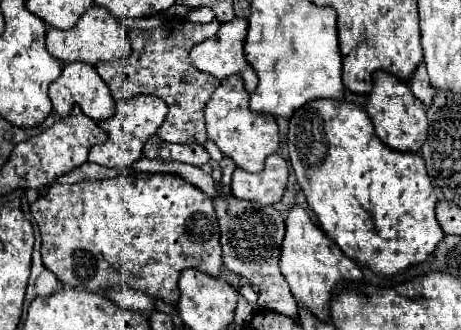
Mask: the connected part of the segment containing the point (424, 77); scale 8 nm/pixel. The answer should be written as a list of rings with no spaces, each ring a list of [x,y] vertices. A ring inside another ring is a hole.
[[[423,61],[419,63],[419,67],[415,69],[413,77],[409,79],[409,87],[411,87],[413,95],[419,97],[419,99],[423,101],[425,107],[431,105],[431,99],[433,99],[433,87],[431,87],[431,83],[429,83],[429,75],[427,75],[427,71],[425,71]]]

